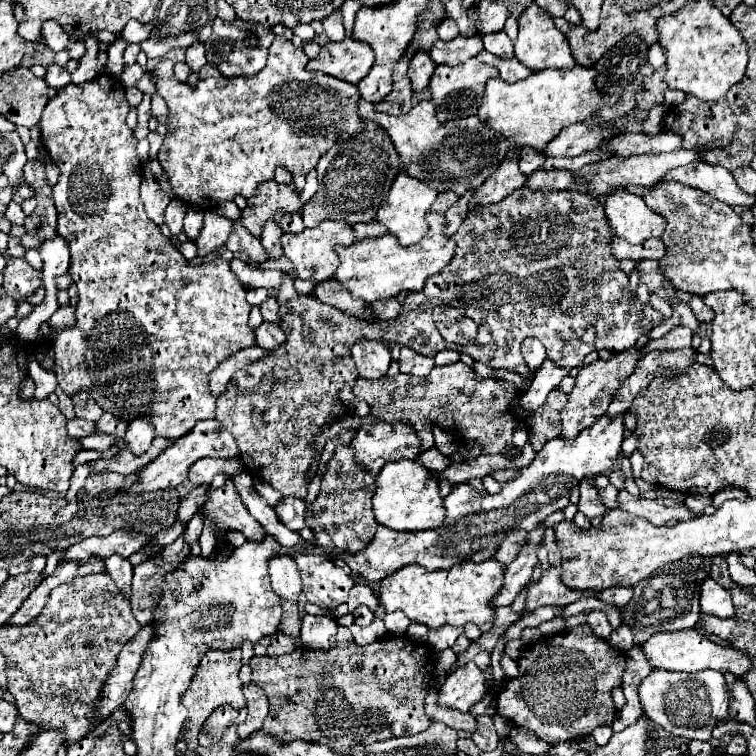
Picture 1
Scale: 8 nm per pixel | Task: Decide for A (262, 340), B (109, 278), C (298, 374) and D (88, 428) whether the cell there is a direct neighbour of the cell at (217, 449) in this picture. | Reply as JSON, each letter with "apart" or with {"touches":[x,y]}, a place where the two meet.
{"A":"apart","B":{"touches":[194,426]},"C":{"touches":[230,433]},"D":"apart"}

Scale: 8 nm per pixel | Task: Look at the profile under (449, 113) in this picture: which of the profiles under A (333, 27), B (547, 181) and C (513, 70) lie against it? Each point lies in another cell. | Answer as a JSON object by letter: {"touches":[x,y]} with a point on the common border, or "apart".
{"A":"apart","B":"apart","C":{"touches":[489,64]}}

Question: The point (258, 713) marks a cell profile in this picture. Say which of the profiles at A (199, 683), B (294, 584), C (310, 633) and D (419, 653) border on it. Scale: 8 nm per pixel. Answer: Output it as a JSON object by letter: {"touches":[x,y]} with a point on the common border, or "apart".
{"A":{"touches":[243,694]},"B":"apart","C":"apart","D":{"touches":[267,700]}}

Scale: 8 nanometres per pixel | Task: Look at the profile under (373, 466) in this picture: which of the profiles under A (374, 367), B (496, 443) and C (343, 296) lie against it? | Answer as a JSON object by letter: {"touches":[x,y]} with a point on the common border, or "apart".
{"A":"apart","B":{"touches":[411,426]},"C":"apart"}

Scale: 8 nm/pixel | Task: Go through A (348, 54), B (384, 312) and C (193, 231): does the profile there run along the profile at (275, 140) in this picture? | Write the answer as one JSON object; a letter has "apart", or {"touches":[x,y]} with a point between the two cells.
{"A":{"touches":[328,75]},"B":"apart","C":{"touches":[197,208]}}

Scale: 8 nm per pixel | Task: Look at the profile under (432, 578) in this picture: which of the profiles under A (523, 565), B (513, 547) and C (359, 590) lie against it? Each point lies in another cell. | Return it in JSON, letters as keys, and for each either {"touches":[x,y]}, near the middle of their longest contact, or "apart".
{"A":{"touches":[500,590]},"B":{"touches":[499,562]},"C":{"touches":[378,596]}}

